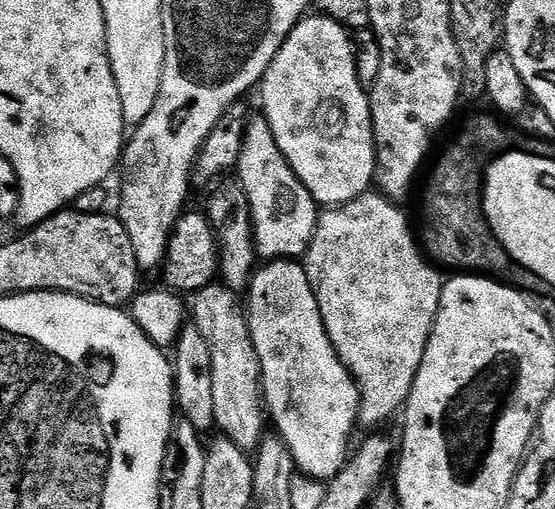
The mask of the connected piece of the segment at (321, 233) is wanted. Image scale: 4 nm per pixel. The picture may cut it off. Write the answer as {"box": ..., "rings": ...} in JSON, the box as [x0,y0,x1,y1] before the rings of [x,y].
{"box":[305,193,445,427],"rings":[[[368,193],[351,203],[346,203],[344,207],[324,210],[319,216],[315,236],[305,256],[307,276],[313,285],[317,305],[321,309],[321,321],[325,321],[325,329],[329,333],[329,341],[333,341],[333,349],[337,357],[343,362],[350,375],[355,378],[355,384],[359,387],[359,423],[367,427],[373,426],[374,423],[383,423],[390,415],[397,414],[398,416],[404,410],[409,393],[413,389],[413,381],[417,377],[417,369],[421,365],[421,357],[425,357],[425,349],[439,312],[439,302],[445,282],[444,276],[439,276],[440,272],[425,258],[416,236],[415,239],[411,236],[411,227],[407,224],[406,217],[395,207],[398,206],[392,200],[385,199],[378,193]]]}

